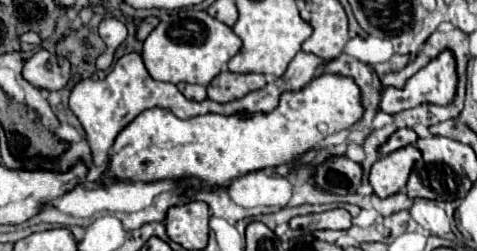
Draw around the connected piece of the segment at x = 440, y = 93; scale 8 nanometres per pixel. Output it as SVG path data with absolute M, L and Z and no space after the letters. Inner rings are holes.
M444 50L442 54L438 54L436 60L432 60L426 68L422 68L416 76L412 76L404 90L398 90L398 88L382 90L382 100L378 104L378 110L386 112L386 114L396 114L396 112L402 112L406 108L420 106L420 104L440 104L440 106L444 106L444 104L450 104L454 100L456 84L458 84L458 78L456 78L454 56L452 56L450 50Z

